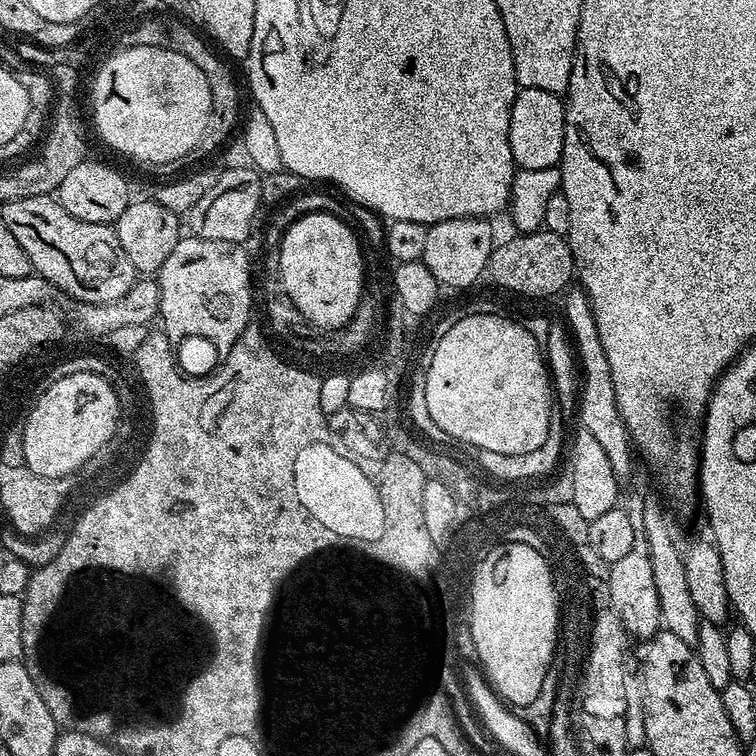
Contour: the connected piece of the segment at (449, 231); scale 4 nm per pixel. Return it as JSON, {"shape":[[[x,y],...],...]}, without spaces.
{"shape":[[[479,216],[454,218],[446,222],[427,225],[426,246],[422,249],[422,263],[437,284],[448,288],[468,288],[488,270],[488,259],[494,247],[492,228],[487,219]]]}

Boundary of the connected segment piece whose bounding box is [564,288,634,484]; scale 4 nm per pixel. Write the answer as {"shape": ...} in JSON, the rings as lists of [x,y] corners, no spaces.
{"shape":[[[581,288],[569,289],[564,296],[564,318],[576,351],[578,364],[582,373],[582,381],[578,392],[576,411],[580,414],[580,426],[583,431],[593,435],[601,444],[602,450],[613,467],[614,476],[620,483],[628,482],[632,474],[632,456],[634,448],[628,428],[625,426],[621,412],[618,410],[617,395],[614,394],[614,382],[610,375],[610,362],[598,336],[597,323],[594,322],[593,310],[589,298]]]}

